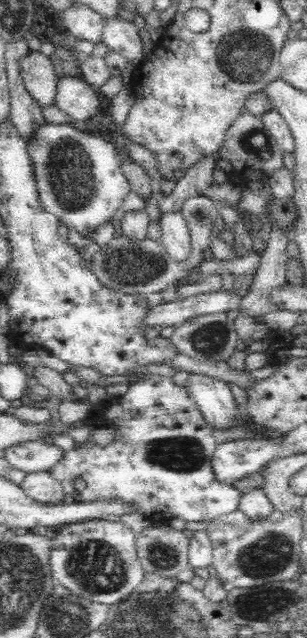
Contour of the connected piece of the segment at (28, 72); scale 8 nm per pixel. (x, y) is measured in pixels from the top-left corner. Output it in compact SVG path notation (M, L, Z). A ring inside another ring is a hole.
M40 50L26 52L19 59L19 74L38 107L53 105L58 77L48 56Z

